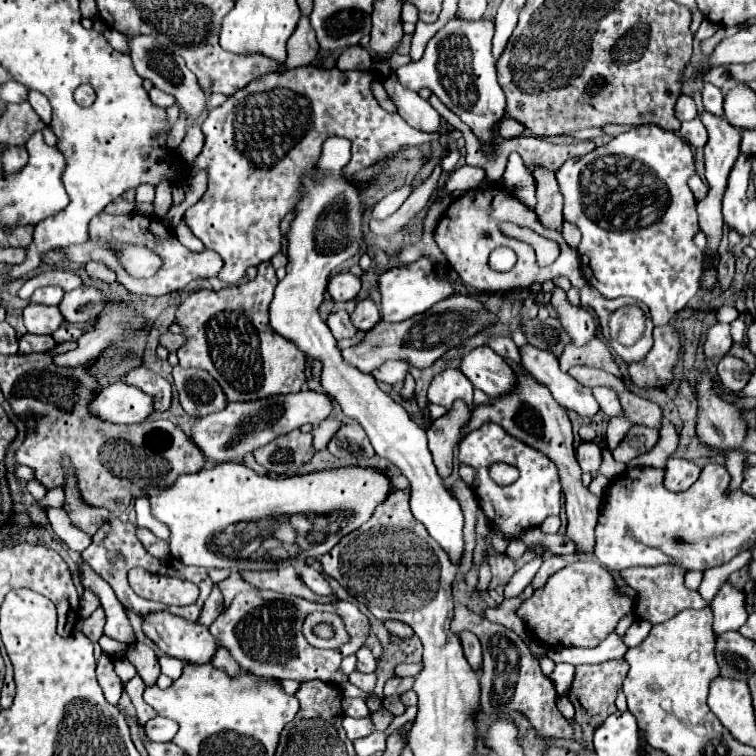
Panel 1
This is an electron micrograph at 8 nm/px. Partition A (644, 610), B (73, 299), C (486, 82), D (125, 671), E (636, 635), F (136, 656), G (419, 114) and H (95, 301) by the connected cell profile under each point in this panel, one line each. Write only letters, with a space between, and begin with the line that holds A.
A
B H
C
D
E
F
G

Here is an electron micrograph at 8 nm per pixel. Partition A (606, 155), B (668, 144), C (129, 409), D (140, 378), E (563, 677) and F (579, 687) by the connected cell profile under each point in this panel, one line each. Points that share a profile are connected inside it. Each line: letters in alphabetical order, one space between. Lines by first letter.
A B
C
D
E
F

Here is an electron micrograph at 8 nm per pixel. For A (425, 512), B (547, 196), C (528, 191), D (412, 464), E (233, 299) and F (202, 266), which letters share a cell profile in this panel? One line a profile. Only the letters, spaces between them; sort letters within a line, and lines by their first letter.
A D
B
C
E
F

